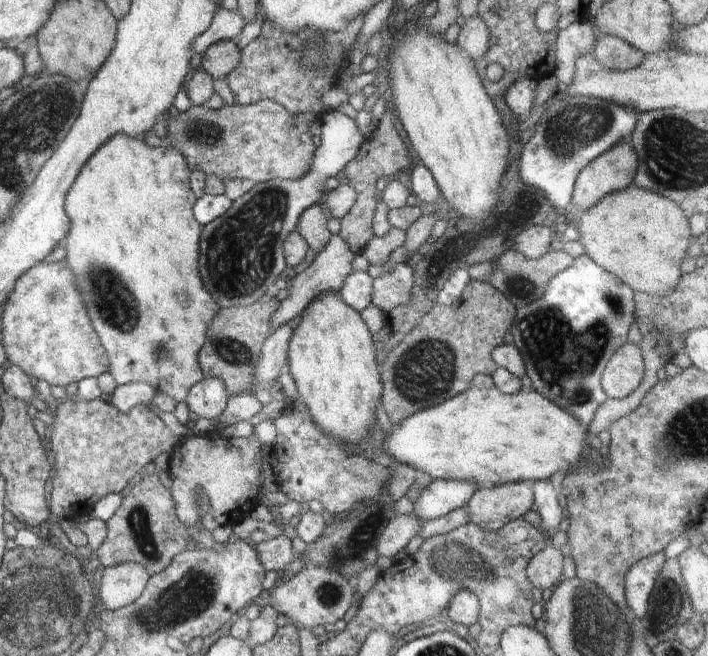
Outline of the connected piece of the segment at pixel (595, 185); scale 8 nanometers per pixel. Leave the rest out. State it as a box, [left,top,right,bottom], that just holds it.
[571,136,638,211]

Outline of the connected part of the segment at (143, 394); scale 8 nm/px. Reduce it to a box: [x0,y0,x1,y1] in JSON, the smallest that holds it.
[108,382,162,414]

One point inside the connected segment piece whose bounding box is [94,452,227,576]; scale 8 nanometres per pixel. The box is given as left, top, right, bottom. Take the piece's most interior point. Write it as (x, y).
(145, 530)

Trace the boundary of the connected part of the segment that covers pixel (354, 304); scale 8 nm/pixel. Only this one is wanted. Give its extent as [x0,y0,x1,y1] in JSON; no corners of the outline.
[338,271,374,312]

